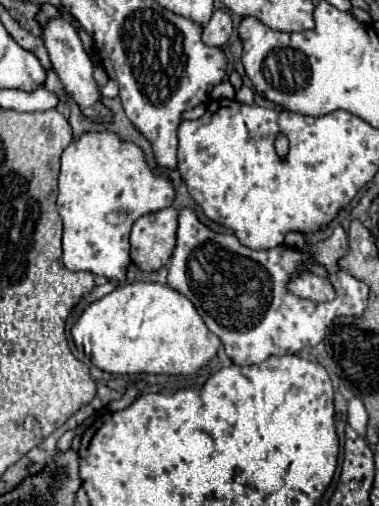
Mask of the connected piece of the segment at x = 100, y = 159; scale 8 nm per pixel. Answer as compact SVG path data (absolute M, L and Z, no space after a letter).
M112 130L82 132L62 152L62 172L58 178L56 206L64 222L64 266L72 272L86 270L122 282L132 264L128 244L132 224L142 214L168 208L174 196L172 180L148 166L138 144L122 140Z

